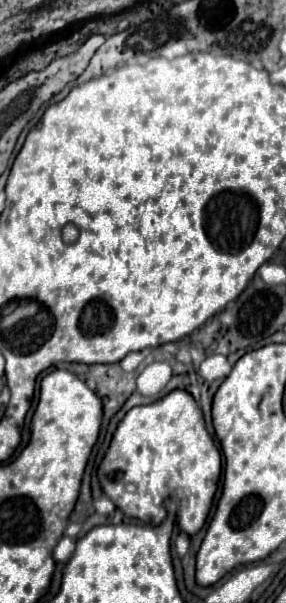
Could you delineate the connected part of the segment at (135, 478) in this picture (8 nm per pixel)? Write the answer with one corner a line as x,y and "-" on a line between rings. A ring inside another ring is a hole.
172,390
162,400
136,406
124,416
98,468
98,478
104,494
116,508
146,524
159,525
164,520
164,500
170,496
170,490
174,490
180,506
178,528
194,536
208,520
222,470
220,452
206,432
198,404
188,392

